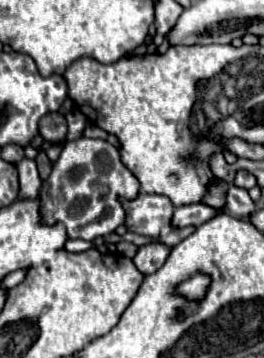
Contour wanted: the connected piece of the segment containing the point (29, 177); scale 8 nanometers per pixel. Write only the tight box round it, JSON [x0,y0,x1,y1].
[16,157,42,199]

